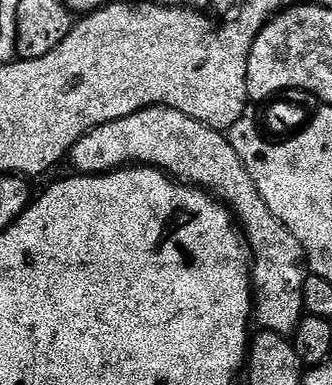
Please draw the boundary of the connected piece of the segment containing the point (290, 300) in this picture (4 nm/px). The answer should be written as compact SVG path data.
M149 106L146 110L135 112L126 118L120 118L114 122L103 124L95 128L91 133L84 134L73 145L71 151L71 163L78 175L83 174L108 174L111 170L120 170L131 165L156 166L158 170L164 170L172 178L184 182L190 186L199 186L209 191L214 198L225 203L234 215L239 219L239 225L245 232L245 238L249 241L249 248L253 264L253 318L261 330L271 330L276 334L292 336L296 332L301 319L306 316L303 304L303 290L307 277L307 263L305 253L295 240L291 232L267 208L263 196L255 188L255 180L247 172L241 157L235 152L235 148L229 143L228 137L222 131L212 130L210 126L203 125L199 120L191 120L191 116L183 116L170 106Z

